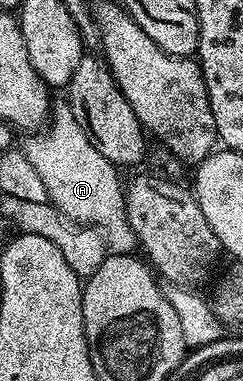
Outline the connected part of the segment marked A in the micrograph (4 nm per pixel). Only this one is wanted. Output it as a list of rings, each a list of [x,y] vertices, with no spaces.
[[[68,102],[52,108],[45,132],[31,135],[23,145],[24,155],[35,168],[51,203],[63,219],[78,226],[96,227],[104,233],[106,246],[112,253],[132,252],[137,237],[126,218],[124,186],[119,183],[118,166],[99,154],[87,139]]]

